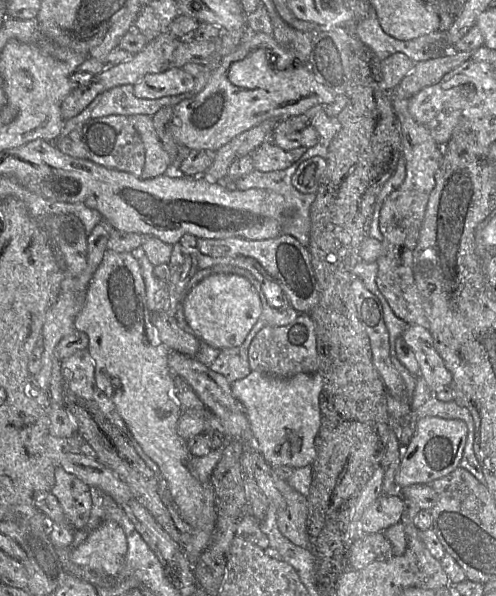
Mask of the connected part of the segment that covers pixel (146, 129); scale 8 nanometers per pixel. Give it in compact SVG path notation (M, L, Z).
M137 114L128 116L139 133L145 147L145 164L141 178L150 179L166 174L171 164L171 157L165 151L149 115Z

